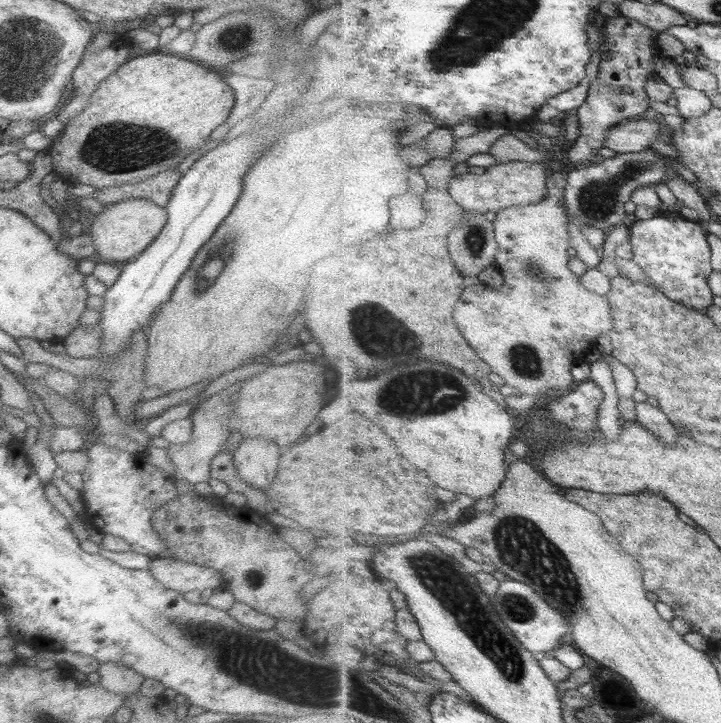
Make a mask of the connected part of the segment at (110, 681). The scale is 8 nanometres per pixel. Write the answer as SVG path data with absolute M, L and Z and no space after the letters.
M100 662L98 666L101 686L109 692L120 695L131 695L140 691L145 676L138 674L122 662Z

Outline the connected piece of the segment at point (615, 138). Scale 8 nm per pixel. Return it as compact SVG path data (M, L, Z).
M650 119L627 121L612 127L605 138L606 147L616 153L635 153L653 148L660 139L662 126Z

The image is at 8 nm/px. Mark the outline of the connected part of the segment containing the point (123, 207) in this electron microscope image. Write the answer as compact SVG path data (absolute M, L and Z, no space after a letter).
M126 199L125 201L104 205L88 232L97 248L96 258L106 262L130 261L142 250L150 246L168 221L166 207L154 204L150 199Z

